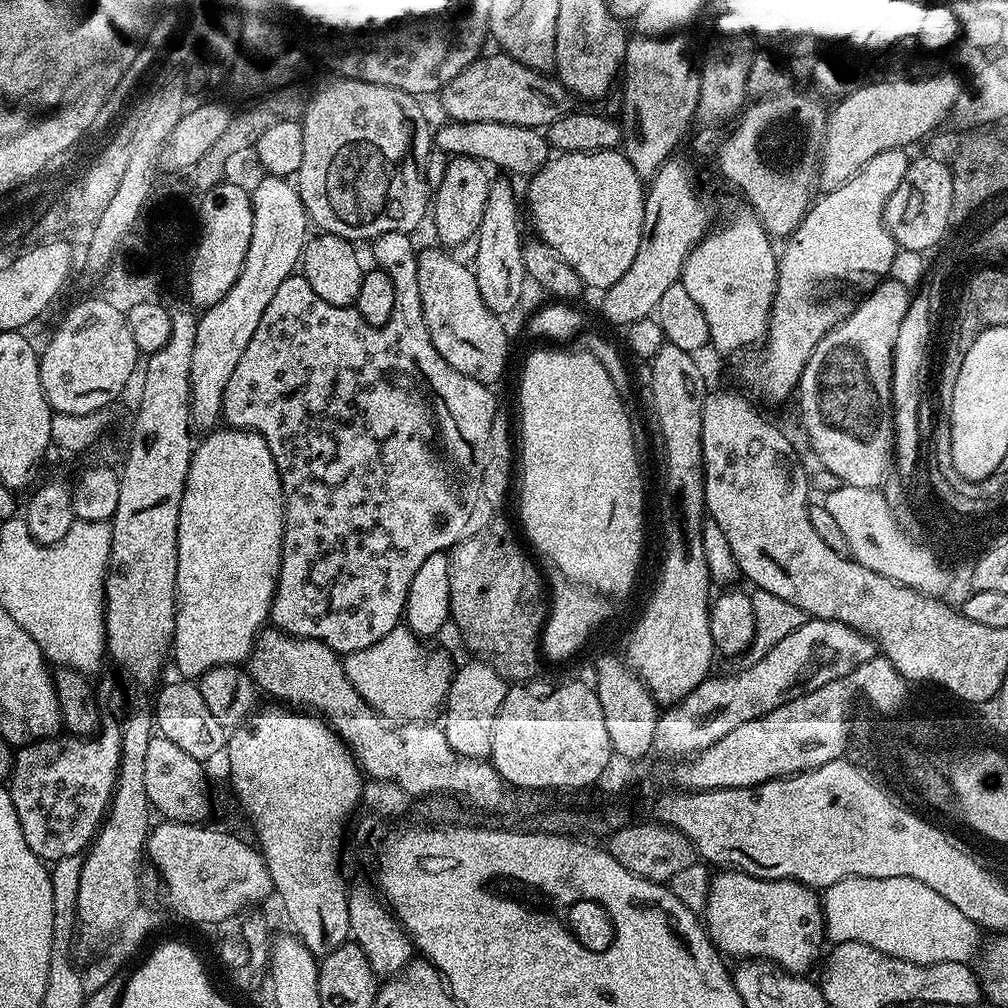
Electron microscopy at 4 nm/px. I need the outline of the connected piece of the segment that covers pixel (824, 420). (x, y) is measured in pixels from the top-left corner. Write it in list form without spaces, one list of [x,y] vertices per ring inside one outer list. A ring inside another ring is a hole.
[[[885,278],[863,297],[864,300],[853,307],[852,313],[847,316],[840,324],[835,324],[826,335],[822,338],[822,342],[818,342],[818,346],[814,346],[814,354],[810,354],[810,362],[806,362],[806,366],[800,375],[798,385],[798,397],[800,396],[800,424],[804,427],[804,432],[808,435],[808,444],[812,447],[812,452],[816,455],[816,460],[829,472],[832,476],[837,476],[841,485],[849,484],[850,486],[858,486],[859,488],[879,488],[883,489],[884,479],[888,476],[888,471],[892,472],[894,468],[894,457],[896,454],[896,428],[893,420],[893,402],[892,402],[892,359],[894,358],[894,344],[897,341],[897,335],[902,330],[902,318],[905,318],[910,301],[910,290],[906,286],[902,286],[902,282]]]

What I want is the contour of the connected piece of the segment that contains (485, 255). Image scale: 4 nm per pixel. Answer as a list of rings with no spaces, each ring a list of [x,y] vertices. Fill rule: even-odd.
[[[498,178],[492,180],[492,189],[486,198],[486,210],[482,210],[482,222],[480,231],[474,237],[476,244],[476,264],[474,271],[476,281],[478,282],[478,294],[482,294],[482,302],[486,304],[490,311],[495,312],[497,316],[507,317],[507,312],[512,312],[520,304],[520,299],[524,296],[524,284],[526,277],[524,274],[524,263],[522,262],[522,250],[525,241],[520,240],[520,214],[516,210],[516,192],[512,189],[513,181],[508,178]]]

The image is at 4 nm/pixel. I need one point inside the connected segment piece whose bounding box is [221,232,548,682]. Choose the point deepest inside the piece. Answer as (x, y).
(386, 454)

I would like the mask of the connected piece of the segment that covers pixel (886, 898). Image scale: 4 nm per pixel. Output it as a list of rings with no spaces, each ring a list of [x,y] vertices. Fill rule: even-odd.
[[[857,876],[842,878],[831,884],[829,888],[823,889],[822,907],[826,936],[833,945],[851,940],[862,942],[894,958],[905,959],[906,962],[916,964],[968,962],[977,955],[982,944],[981,933],[976,925],[970,922],[970,918],[966,918],[966,914],[962,914],[962,910],[958,910],[958,906],[950,906],[950,902],[942,898],[942,894],[934,894],[930,886],[914,878],[858,878]]]

